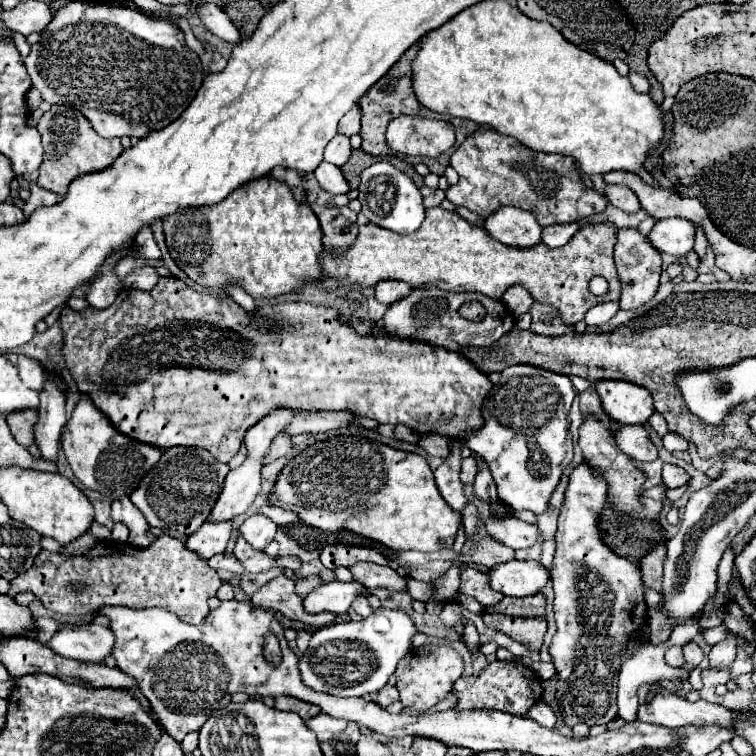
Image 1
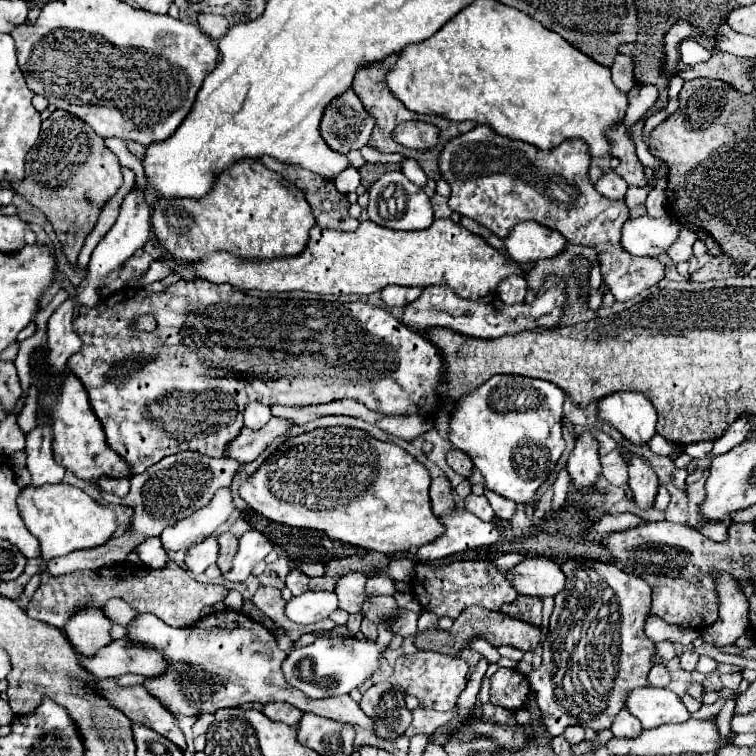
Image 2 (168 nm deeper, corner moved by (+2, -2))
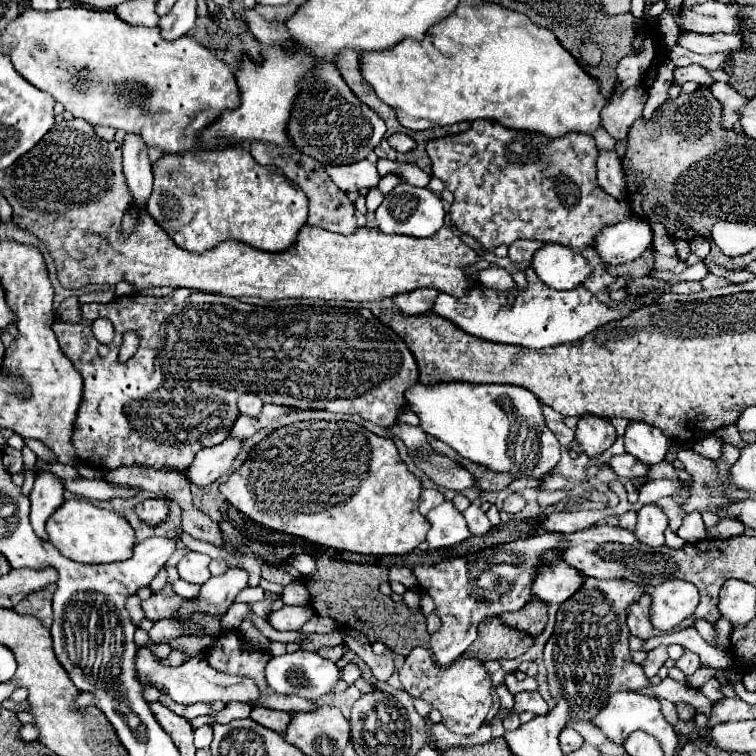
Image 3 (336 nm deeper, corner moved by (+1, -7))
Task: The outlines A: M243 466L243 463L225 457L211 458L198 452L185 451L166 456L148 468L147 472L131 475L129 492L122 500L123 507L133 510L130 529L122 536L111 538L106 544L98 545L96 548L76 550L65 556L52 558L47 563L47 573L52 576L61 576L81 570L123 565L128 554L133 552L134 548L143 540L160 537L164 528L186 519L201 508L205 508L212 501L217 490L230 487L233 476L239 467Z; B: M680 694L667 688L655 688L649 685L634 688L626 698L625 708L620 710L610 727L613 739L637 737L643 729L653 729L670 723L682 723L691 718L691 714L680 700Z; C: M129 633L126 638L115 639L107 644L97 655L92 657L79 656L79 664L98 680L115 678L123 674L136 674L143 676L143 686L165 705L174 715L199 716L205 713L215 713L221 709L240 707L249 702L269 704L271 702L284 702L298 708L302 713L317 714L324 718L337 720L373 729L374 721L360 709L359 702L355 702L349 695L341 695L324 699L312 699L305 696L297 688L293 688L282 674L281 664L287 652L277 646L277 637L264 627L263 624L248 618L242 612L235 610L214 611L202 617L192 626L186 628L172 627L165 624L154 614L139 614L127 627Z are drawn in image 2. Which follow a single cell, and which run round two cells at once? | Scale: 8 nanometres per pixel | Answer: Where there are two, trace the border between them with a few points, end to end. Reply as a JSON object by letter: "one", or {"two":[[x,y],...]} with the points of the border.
{"A":"one","B":{"two":[[625,709],[637,719],[642,729]]},"C":{"two":[[127,637],[149,643],[170,662],[169,667],[160,675],[150,676],[145,679]]}}

